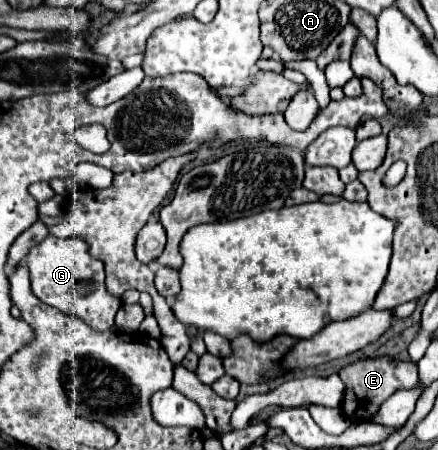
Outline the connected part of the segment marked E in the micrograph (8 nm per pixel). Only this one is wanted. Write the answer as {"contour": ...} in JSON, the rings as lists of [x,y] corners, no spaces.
{"contour":[[[388,355],[376,357],[376,359],[362,359],[352,365],[346,365],[340,369],[340,379],[346,385],[344,399],[342,399],[342,411],[350,421],[366,421],[372,419],[374,413],[380,409],[380,405],[398,389],[416,389],[418,387],[418,367],[412,361],[396,361]]]}

